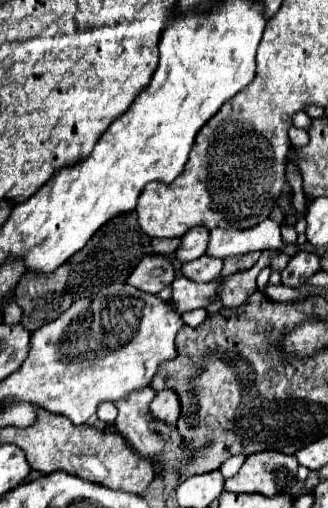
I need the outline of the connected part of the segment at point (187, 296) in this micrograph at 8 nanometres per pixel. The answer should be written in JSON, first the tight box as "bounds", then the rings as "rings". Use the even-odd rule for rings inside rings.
{"bounds":[170,277,218,313],"rings":[[[176,277],[172,281],[170,303],[180,313],[206,307],[210,301],[216,301],[216,287],[218,287],[218,279],[210,283],[194,283],[186,277]]]}

